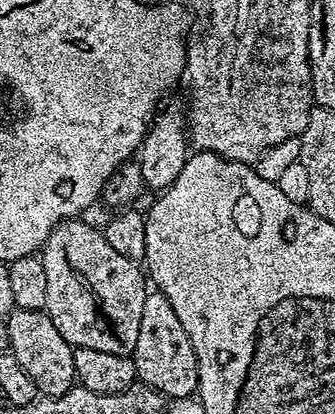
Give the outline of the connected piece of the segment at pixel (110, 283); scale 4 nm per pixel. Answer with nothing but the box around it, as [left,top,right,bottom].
[42,218,150,356]

